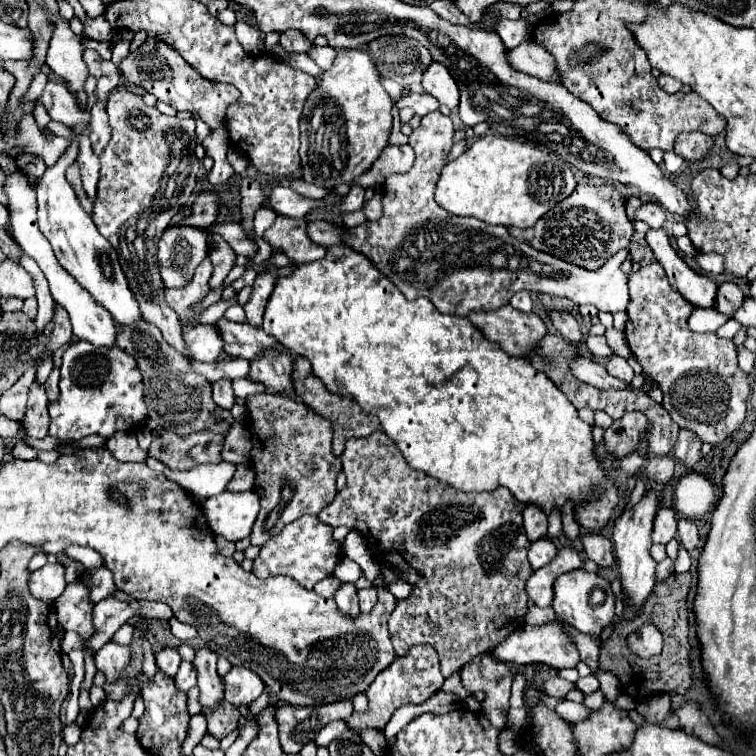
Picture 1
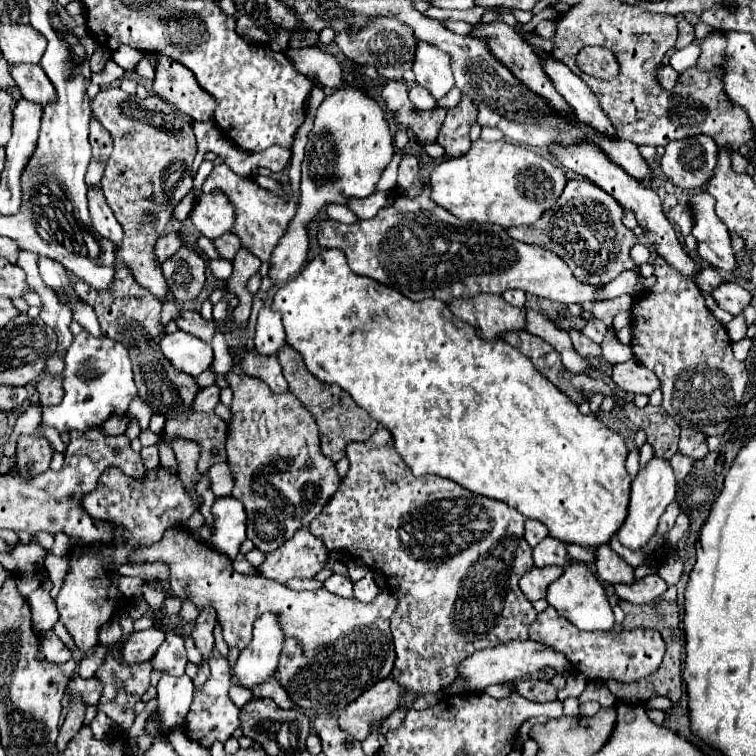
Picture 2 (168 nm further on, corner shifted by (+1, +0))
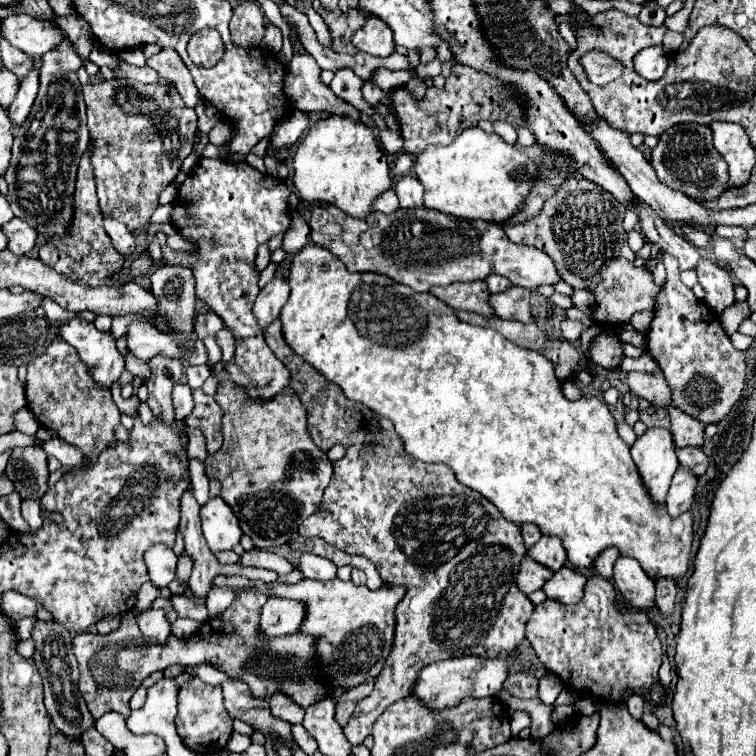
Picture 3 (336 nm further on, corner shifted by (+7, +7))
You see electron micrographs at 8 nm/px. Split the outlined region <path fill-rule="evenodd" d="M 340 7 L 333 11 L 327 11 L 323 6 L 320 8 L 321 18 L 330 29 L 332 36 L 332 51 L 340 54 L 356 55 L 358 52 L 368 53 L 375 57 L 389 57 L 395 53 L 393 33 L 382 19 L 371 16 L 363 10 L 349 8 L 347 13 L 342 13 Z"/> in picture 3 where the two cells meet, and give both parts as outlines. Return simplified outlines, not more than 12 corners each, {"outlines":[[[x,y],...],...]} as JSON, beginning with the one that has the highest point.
{"outlines":[[[336,7],[319,10],[330,29],[335,53],[356,55],[351,37],[370,14],[359,8],[347,13]],[[369,16],[351,37],[359,52],[375,57],[395,53],[393,33]]]}

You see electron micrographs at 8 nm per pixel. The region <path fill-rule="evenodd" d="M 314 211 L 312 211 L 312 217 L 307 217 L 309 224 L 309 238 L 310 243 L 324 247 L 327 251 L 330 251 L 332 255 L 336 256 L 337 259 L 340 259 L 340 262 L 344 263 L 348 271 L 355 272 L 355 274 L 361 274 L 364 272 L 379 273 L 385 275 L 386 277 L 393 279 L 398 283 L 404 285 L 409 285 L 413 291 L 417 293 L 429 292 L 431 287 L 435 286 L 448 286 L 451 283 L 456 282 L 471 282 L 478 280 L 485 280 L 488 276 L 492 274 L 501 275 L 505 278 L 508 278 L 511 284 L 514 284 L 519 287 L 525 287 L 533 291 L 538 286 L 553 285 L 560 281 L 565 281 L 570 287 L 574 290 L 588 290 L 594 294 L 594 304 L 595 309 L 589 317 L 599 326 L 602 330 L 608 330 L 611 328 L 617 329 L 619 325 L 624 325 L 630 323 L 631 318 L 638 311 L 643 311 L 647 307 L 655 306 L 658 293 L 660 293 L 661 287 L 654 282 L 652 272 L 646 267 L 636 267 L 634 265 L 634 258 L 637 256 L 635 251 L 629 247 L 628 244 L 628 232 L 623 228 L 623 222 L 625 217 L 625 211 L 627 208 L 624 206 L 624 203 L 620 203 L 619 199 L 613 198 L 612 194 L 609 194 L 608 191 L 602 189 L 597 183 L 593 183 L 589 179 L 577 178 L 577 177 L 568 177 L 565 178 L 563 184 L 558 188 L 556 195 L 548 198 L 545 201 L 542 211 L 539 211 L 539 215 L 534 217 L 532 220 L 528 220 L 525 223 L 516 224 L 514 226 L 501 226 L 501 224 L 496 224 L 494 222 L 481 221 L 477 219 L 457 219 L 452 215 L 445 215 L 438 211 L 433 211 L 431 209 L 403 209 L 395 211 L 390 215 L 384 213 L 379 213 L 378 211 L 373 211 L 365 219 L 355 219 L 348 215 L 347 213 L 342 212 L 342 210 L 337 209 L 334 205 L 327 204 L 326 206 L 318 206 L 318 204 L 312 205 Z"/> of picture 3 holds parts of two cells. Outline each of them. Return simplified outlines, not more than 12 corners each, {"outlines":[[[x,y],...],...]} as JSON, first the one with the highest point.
{"outlines":[[[568,177],[507,239],[544,251],[594,294],[602,330],[655,306],[661,287],[623,228],[627,208]],[[312,205],[310,243],[417,293],[560,281],[501,224]]]}

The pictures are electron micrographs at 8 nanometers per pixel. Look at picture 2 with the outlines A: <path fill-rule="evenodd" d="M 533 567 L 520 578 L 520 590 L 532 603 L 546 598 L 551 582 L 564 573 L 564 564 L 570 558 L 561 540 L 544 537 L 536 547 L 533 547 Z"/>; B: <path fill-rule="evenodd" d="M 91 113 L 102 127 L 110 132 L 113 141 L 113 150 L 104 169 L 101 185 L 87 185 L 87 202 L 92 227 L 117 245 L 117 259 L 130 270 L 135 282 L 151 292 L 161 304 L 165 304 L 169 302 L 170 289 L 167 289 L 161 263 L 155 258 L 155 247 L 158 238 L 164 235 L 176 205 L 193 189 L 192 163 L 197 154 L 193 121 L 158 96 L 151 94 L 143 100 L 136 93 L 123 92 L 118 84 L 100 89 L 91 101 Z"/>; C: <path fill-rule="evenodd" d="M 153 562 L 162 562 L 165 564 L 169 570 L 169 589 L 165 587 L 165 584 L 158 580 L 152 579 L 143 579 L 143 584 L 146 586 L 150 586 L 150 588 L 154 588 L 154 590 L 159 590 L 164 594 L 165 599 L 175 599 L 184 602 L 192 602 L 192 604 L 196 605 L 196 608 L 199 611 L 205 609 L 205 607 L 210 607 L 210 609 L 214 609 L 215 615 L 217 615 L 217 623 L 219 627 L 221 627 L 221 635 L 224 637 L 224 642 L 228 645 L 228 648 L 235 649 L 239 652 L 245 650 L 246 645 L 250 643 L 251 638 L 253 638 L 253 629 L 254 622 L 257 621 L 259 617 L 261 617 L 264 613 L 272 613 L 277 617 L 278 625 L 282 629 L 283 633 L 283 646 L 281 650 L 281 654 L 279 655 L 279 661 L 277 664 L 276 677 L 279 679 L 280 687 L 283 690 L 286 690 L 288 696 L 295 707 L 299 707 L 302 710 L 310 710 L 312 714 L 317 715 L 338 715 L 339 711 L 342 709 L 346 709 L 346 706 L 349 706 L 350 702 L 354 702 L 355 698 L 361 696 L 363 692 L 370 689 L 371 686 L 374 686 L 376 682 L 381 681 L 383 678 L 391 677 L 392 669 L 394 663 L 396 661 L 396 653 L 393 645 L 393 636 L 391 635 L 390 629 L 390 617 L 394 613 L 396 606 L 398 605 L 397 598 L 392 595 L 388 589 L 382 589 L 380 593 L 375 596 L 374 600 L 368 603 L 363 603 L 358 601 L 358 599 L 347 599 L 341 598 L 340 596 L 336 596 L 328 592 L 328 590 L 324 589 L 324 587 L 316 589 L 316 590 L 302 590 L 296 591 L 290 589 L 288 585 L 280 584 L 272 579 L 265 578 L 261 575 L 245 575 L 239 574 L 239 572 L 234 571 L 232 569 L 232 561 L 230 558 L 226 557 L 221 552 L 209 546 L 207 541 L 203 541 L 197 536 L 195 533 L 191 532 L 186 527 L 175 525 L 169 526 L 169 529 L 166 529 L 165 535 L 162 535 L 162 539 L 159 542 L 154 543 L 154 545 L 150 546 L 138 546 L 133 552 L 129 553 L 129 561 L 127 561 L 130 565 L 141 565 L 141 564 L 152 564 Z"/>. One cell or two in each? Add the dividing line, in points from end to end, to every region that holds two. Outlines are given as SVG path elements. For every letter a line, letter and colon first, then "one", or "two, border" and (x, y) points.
A: two, border (533, 567), (553, 564), (563, 567)
B: two, border (101, 185), (101, 192), (107, 206), (123, 232), (119, 245)
C: one

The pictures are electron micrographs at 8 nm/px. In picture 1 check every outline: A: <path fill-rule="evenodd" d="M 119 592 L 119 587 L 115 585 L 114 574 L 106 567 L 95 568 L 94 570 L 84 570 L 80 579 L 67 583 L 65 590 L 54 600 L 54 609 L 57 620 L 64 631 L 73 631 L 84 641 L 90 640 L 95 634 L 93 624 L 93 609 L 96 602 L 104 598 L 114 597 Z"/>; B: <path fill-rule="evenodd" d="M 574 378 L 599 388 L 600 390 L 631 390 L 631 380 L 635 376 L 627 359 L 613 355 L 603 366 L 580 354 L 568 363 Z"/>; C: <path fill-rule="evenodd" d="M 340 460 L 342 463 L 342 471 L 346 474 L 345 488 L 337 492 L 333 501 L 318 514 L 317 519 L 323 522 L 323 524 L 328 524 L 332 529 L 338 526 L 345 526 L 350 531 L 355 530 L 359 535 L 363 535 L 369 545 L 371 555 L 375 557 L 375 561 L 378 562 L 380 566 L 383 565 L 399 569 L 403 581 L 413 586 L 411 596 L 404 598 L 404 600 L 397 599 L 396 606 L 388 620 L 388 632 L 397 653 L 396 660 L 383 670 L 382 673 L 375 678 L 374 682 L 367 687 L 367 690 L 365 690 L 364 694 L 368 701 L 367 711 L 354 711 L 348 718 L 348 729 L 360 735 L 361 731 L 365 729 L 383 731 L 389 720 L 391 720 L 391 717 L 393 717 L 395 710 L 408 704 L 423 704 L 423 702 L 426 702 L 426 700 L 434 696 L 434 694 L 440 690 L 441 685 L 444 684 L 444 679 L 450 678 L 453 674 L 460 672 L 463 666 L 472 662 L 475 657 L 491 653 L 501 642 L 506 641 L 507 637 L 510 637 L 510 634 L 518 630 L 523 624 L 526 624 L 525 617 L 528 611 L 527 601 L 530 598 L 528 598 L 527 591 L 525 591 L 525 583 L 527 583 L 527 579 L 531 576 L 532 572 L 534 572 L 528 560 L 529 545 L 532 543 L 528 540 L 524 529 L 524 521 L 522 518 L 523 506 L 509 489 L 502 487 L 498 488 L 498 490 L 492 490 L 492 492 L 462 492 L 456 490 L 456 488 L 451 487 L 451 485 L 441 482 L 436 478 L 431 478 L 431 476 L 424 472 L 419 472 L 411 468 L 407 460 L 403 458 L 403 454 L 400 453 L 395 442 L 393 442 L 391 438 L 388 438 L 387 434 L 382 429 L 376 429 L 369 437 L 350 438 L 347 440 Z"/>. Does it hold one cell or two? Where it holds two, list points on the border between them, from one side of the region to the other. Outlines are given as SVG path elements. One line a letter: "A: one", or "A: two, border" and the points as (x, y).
A: two, border (80, 579), (88, 587), (89, 598), (94, 603)
B: two, border (603, 367), (613, 376), (629, 383)
C: two, border (397, 657), (406, 654), (416, 644), (430, 645), (437, 655), (443, 679)

